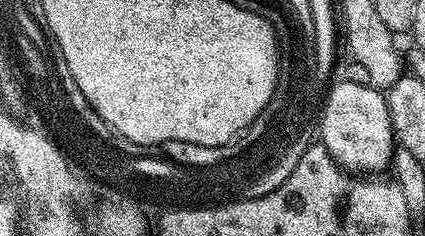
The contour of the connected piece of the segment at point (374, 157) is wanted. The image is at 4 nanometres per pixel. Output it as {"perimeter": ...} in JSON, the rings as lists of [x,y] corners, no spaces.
{"perimeter":[[[341,79],[327,89],[322,115],[319,117],[318,136],[329,155],[352,174],[380,174],[391,165],[394,155],[392,119],[388,113],[385,93],[371,84],[346,82]]]}

